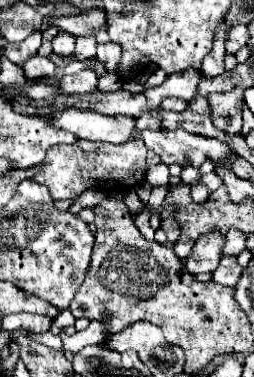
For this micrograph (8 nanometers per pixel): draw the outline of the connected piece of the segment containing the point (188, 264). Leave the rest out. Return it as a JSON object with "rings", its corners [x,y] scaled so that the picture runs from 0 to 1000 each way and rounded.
{"rings":[[[831,610],[815,621],[791,621],[760,647],[752,674],[720,690],[728,711],[752,727],[839,721],[862,706],[862,690],[878,679],[878,653],[886,653],[886,621],[878,615]]]}

